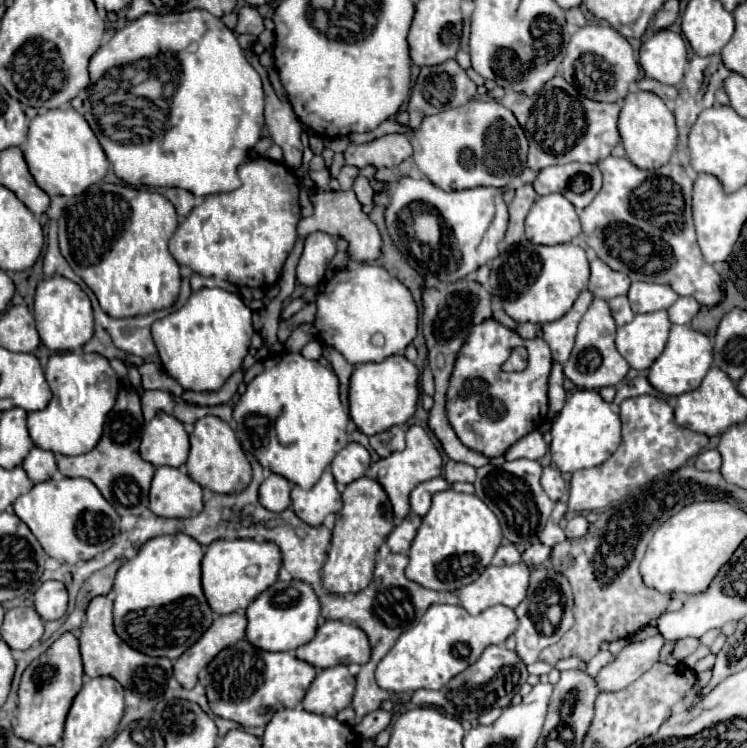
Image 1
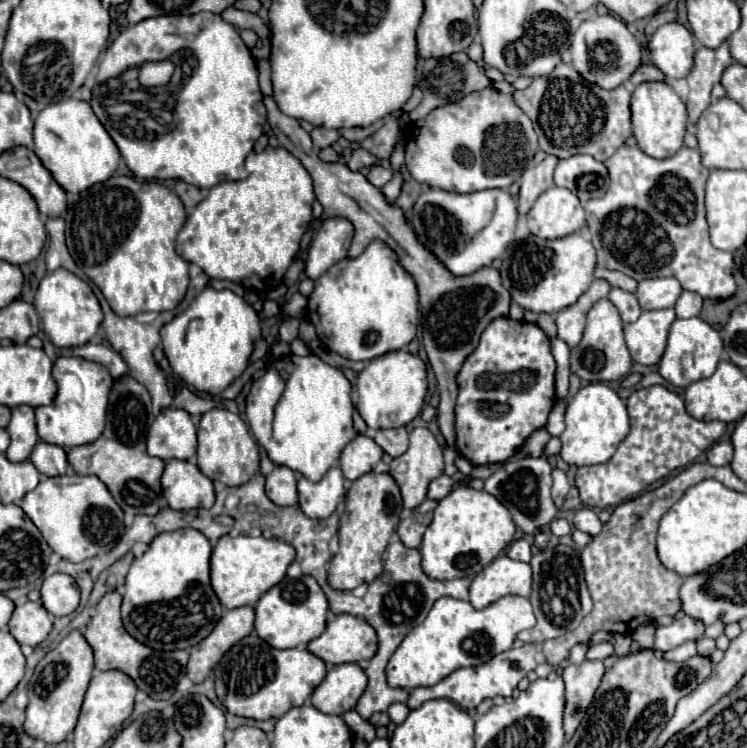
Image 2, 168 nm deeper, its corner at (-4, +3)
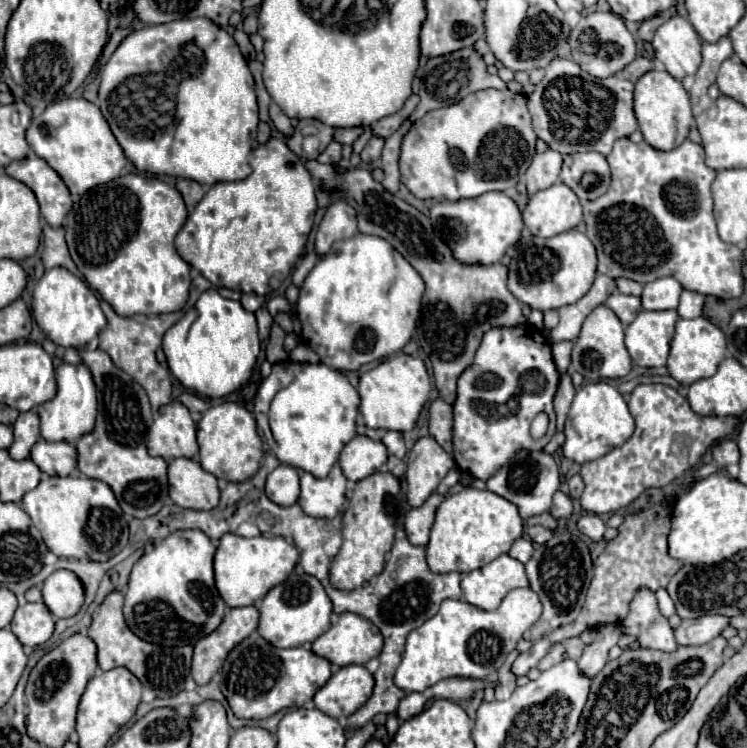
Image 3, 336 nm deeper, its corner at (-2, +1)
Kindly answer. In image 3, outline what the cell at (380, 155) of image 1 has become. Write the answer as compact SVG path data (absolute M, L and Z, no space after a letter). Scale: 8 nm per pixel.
M410 95L408 97L408 101L404 103L404 107L398 111L398 113L394 113L394 115L388 115L388 117L384 117L384 119L380 119L378 123L374 123L372 125L372 135L376 135L376 137L382 137L382 139L388 139L406 119L408 119L408 115L416 109L416 105L418 105L418 95Z

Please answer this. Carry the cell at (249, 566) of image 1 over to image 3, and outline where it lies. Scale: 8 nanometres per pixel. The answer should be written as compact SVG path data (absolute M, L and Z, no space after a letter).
M226 533L220 539L220 545L214 555L214 577L216 587L228 607L244 607L254 605L262 599L272 587L282 583L294 569L298 561L298 549L282 537L240 537L234 533Z

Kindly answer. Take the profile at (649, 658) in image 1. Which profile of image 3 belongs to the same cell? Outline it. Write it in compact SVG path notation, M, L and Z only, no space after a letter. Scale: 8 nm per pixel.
M702 615L698 619L684 619L680 627L674 629L674 639L678 645L704 645L718 637L720 631L728 627L728 617L722 615Z

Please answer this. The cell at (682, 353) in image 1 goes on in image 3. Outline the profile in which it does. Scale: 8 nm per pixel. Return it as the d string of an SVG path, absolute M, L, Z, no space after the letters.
M706 317L698 319L678 319L676 331L670 343L670 355L666 361L668 373L682 385L692 385L698 379L712 377L716 373L718 363L726 357L726 339L724 333L712 325Z

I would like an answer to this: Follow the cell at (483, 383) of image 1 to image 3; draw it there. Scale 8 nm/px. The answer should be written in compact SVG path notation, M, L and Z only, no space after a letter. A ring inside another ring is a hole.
M530 323L518 325L518 327L494 327L486 331L482 345L476 351L474 363L460 375L458 379L458 397L454 401L454 461L472 477L478 477L482 481L488 481L498 473L500 467L504 467L518 451L542 451L544 445L552 439L556 431L556 417L552 409L552 399L558 387L558 371L552 361L550 343L542 335L540 329L536 329ZM538 413L546 413L550 417L548 433L540 437L538 441L530 437L530 423Z

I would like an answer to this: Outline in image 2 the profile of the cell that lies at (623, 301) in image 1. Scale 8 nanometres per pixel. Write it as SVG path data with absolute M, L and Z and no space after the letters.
M612 289L608 299L616 305L616 309L620 311L620 317L622 317L624 323L636 321L640 317L640 313L642 313L634 293L628 293L628 291L622 291L622 289Z

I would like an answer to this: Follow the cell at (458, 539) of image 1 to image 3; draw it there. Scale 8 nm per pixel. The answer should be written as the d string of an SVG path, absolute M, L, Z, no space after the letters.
M464 487L460 493L448 495L436 509L436 521L426 545L426 561L430 571L438 575L446 571L470 573L494 561L502 553L508 553L520 535L522 519L516 505L488 489L478 491L474 487Z

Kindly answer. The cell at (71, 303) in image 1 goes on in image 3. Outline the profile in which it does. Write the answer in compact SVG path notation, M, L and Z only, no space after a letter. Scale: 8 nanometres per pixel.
M64 267L48 269L42 275L34 289L32 313L46 337L60 347L84 349L106 327L106 317L100 309L100 301L94 295L94 291L80 277L72 275Z

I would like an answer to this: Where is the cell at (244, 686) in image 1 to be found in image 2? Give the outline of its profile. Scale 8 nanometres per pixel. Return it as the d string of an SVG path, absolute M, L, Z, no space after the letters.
M256 633L236 643L214 669L222 705L232 715L252 719L278 719L288 709L302 705L322 683L326 671L326 663L320 657L312 655L308 649L294 647L280 651L266 645L266 641L262 641Z

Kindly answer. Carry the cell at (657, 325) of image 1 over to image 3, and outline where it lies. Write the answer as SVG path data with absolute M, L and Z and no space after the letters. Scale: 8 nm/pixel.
M640 311L626 327L626 349L640 367L666 365L670 339L674 335L676 311Z

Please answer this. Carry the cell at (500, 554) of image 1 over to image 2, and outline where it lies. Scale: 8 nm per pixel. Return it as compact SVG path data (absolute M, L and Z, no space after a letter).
M516 539L516 541L512 541L512 545L506 549L506 555L508 555L510 559L528 563L530 557L532 557L532 545L530 545L526 539Z

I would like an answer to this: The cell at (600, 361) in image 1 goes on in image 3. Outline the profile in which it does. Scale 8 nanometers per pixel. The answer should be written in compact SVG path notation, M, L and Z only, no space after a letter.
M598 305L584 321L582 331L572 349L572 369L578 371L586 381L600 381L600 379L620 379L628 375L632 363L630 355L624 347L624 327L620 319L610 311L606 305Z

